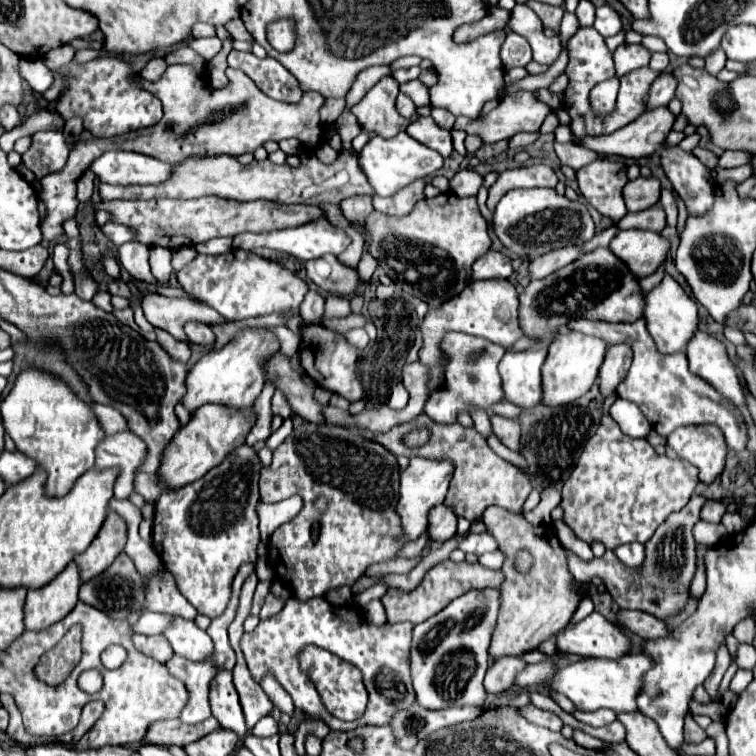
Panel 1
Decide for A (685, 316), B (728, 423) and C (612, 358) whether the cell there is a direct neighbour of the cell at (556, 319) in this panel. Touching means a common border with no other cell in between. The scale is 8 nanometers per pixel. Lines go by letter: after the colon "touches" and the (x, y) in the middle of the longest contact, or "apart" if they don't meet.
A: touches (644, 305)
B: touches (603, 320)
C: apart

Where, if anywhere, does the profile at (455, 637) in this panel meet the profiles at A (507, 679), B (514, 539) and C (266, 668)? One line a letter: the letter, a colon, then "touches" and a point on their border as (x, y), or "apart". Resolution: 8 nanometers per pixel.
A: touches (483, 680)
B: touches (497, 614)
C: touches (410, 665)

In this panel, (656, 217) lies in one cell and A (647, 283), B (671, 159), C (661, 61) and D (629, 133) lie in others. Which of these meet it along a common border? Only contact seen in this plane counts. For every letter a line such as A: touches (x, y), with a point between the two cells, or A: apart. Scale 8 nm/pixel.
A: apart
B: apart
C: apart
D: apart

